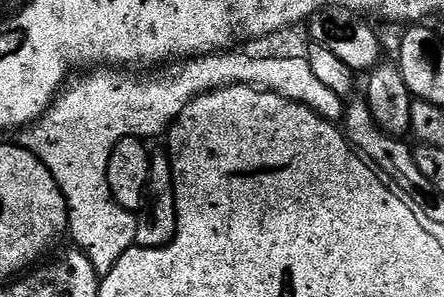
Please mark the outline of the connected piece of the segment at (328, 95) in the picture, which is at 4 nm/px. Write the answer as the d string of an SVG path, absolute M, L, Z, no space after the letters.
M216 51L189 57L152 72L155 73L152 77L147 74L150 73L147 71L140 72L143 74L138 77L135 74L138 72L120 71L115 67L92 68L68 80L46 113L22 130L23 148L43 160L46 169L53 175L54 181L61 187L62 195L66 199L67 229L74 239L72 242L76 248L83 250L86 257L93 263L96 273L102 275L109 272L116 265L117 259L135 245L138 216L132 210L121 207L113 199L109 188L109 156L112 155L115 144L123 137L144 135L143 133L161 132L162 134L170 130L172 121L178 119L181 111L186 105L193 103L193 99L197 99L203 93L211 93L214 89L224 89L229 85L254 85L260 91L279 93L291 101L308 105L327 121L342 122L344 98L339 97L337 91L325 87L325 83L321 83L321 79L313 75L313 67L309 67L306 56L243 58L241 54L235 52L239 51Z

